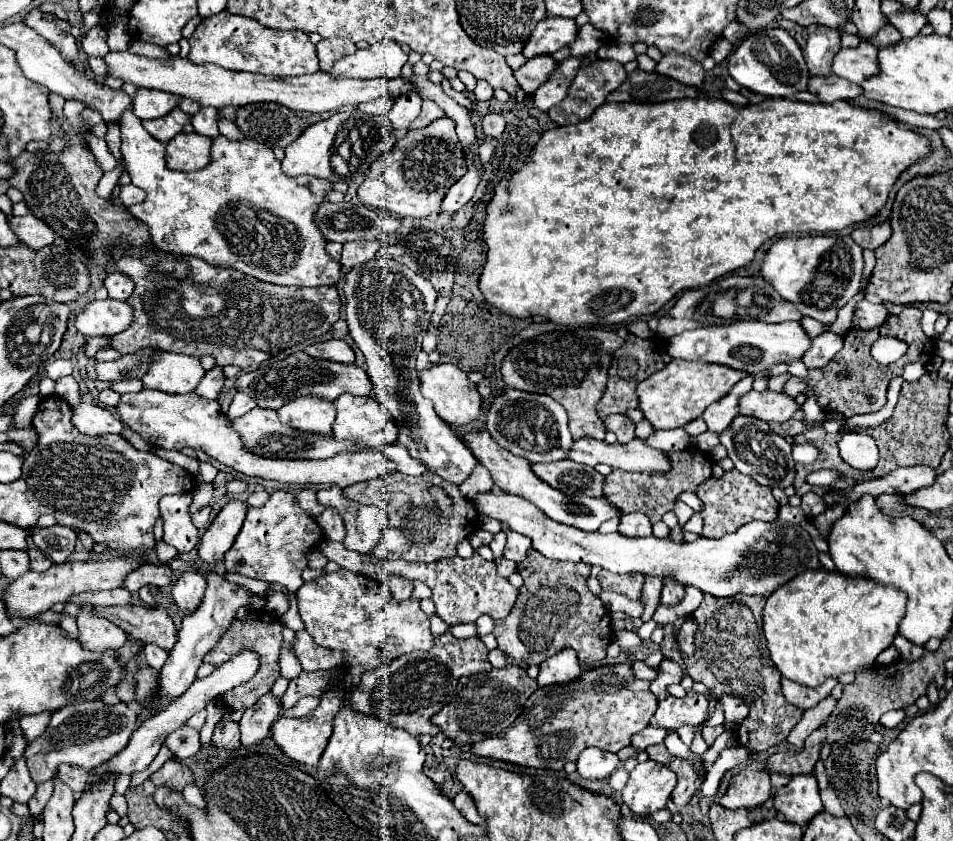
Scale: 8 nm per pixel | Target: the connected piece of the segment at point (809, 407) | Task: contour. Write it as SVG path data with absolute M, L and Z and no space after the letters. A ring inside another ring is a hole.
M812 390L806 392L806 402L804 402L802 410L804 410L804 424L810 424L810 428L812 428L812 424L822 424L824 422L824 412L820 410Z

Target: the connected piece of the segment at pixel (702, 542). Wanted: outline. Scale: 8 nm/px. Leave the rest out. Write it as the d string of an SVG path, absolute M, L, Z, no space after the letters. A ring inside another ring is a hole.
M486 492L476 500L478 512L498 518L534 542L534 548L552 560L570 560L570 562L588 562L598 564L604 570L614 574L626 572L642 572L656 574L658 578L674 576L682 586L692 584L702 592L712 596L736 596L736 594L760 594L768 596L786 580L798 576L804 570L822 568L818 560L818 550L810 538L810 534L800 524L790 522L750 522L748 526L740 526L734 534L728 534L718 540L700 538L696 542L676 544L670 538L626 538L618 532L600 534L600 532L584 532L574 526L566 526L548 518L542 510L536 510L524 498L516 498L512 494L492 494Z

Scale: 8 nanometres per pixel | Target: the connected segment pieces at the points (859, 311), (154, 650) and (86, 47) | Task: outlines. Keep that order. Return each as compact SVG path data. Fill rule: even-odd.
M862 300L860 304L856 304L856 312L854 312L854 326L862 328L862 330L872 330L872 328L880 328L892 314L888 312L888 306L882 304L872 304L868 300Z
M146 644L144 654L146 654L148 666L152 666L154 670L162 670L162 666L164 666L164 662L168 658L168 652L160 650L160 646L156 646L156 644Z
M100 26L88 30L82 38L80 38L80 48L82 52L90 58L90 56L104 56L108 52L108 44L106 44L106 36L108 32Z

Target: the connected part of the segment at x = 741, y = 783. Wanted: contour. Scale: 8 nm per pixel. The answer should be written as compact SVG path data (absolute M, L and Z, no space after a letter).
M740 770L732 776L726 794L718 800L730 810L750 810L762 806L772 794L770 774L764 770Z

